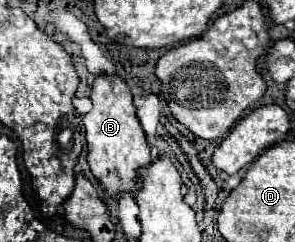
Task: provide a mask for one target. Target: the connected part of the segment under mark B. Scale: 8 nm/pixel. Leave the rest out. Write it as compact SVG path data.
M96 74L92 82L90 100L94 108L84 114L86 142L88 142L88 164L94 178L110 196L136 190L136 170L150 164L150 146L132 104L128 84L118 74Z

